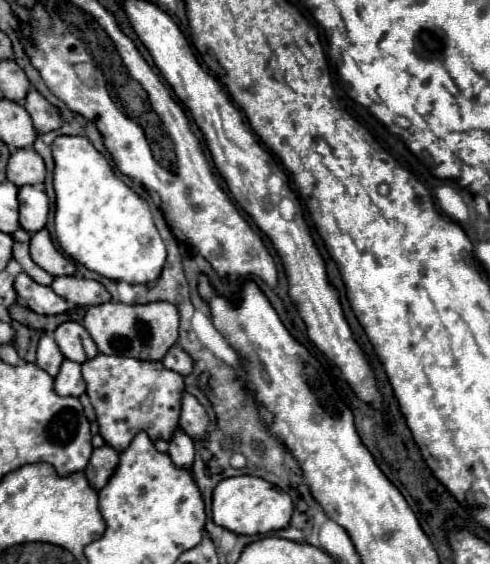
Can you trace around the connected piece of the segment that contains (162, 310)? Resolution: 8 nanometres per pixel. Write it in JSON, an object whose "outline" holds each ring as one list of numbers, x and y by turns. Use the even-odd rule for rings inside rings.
{"outline":[[106,301,90,305,82,319,82,325,94,339,100,353,106,355,130,355,136,359,162,359,166,351,178,341,178,311,168,301,152,301,144,305,126,305]]}

